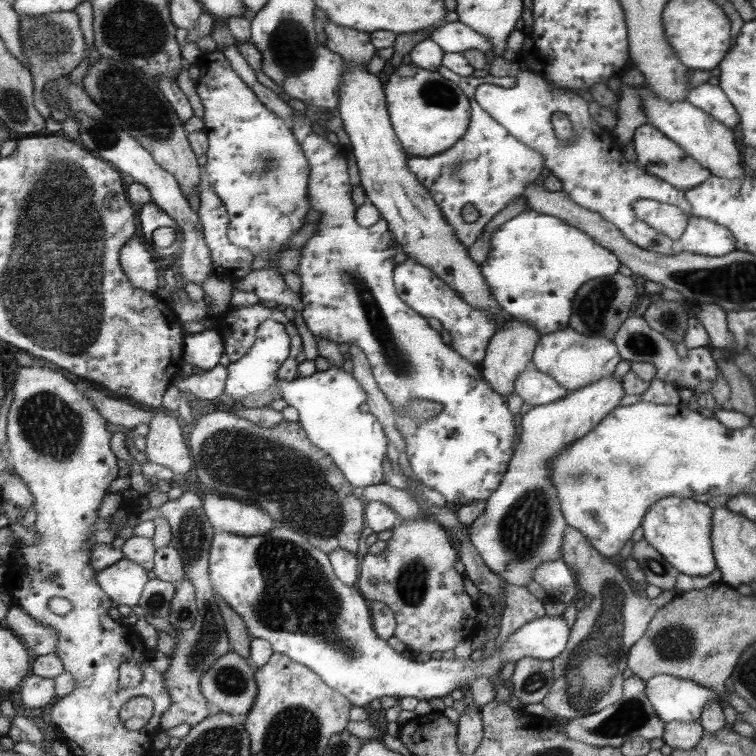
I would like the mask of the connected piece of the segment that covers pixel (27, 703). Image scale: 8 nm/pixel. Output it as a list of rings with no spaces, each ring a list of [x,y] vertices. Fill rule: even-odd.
[[[27,676],[19,692],[15,694],[19,708],[29,708],[29,710],[41,710],[43,706],[51,704],[57,698],[55,690],[55,680],[47,680],[41,676]]]

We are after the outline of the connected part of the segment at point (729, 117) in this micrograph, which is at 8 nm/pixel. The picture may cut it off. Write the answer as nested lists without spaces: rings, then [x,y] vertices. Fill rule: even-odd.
[[[707,82],[707,84],[701,84],[697,88],[691,88],[687,92],[685,100],[689,100],[693,106],[701,108],[703,112],[707,112],[709,116],[713,116],[715,120],[723,122],[729,128],[739,124],[737,110],[733,108],[731,100],[725,96],[725,92],[719,86],[711,86]]]

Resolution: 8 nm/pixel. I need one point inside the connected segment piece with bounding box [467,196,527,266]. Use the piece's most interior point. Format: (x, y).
(479, 251)

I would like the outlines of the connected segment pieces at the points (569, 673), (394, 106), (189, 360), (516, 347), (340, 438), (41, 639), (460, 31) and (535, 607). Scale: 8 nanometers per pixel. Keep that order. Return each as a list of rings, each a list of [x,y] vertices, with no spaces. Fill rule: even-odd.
[[[567,526],[561,544],[561,558],[577,572],[579,588],[593,600],[589,606],[579,606],[565,652],[561,652],[557,660],[551,660],[553,684],[541,704],[563,720],[579,720],[609,708],[619,696],[623,696],[623,672],[627,668],[629,650],[645,636],[653,616],[665,608],[677,592],[661,592],[661,596],[653,600],[635,596],[617,568],[607,560],[601,562],[599,552],[577,528]]]
[[[403,64],[387,82],[387,104],[393,116],[393,128],[411,158],[429,158],[457,144],[471,122],[471,104],[465,92],[439,72],[429,72],[415,64]]]
[[[203,330],[199,334],[187,334],[185,338],[185,364],[209,372],[219,366],[219,360],[225,354],[225,338],[221,332]]]
[[[507,318],[505,324],[501,324],[495,332],[495,336],[489,340],[487,352],[485,352],[485,360],[479,364],[481,376],[491,384],[491,388],[505,396],[505,394],[513,394],[515,390],[515,380],[521,372],[525,372],[525,366],[529,362],[533,362],[533,352],[537,348],[537,342],[541,340],[541,332],[537,328],[533,328],[533,324],[525,322],[525,320],[515,320],[515,318]]]
[[[267,320],[257,332],[257,344],[249,350],[245,358],[239,362],[231,362],[227,394],[239,402],[247,396],[261,396],[261,392],[271,392],[277,398],[283,398],[289,406],[293,406],[299,414],[299,424],[309,434],[309,440],[325,450],[337,466],[345,472],[347,480],[353,482],[355,488],[371,488],[385,482],[383,458],[387,454],[387,434],[385,426],[379,422],[375,414],[363,414],[361,404],[369,402],[369,394],[363,384],[355,378],[355,374],[345,372],[341,368],[329,366],[325,372],[315,372],[307,378],[295,378],[291,382],[279,382],[279,370],[291,358],[293,338],[287,332],[287,326],[275,320]]]
[[[21,606],[9,610],[7,624],[9,630],[13,630],[25,642],[25,646],[35,652],[35,656],[57,654],[61,636],[59,630],[53,628],[53,624],[45,624],[43,620],[37,620]]]
[[[449,22],[449,24],[443,24],[441,28],[437,30],[431,30],[429,38],[445,52],[445,54],[461,54],[465,50],[481,50],[483,54],[489,52],[489,42],[479,34],[475,32],[473,28],[465,26],[463,22]]]
[[[501,578],[501,584],[505,590],[505,594],[503,594],[505,610],[499,620],[501,624],[499,624],[499,636],[495,638],[495,646],[499,646],[499,642],[505,642],[505,638],[509,638],[517,628],[525,626],[527,622],[531,622],[535,618],[545,616],[545,608],[541,604],[541,600],[531,596],[525,586],[509,584],[505,578]]]

